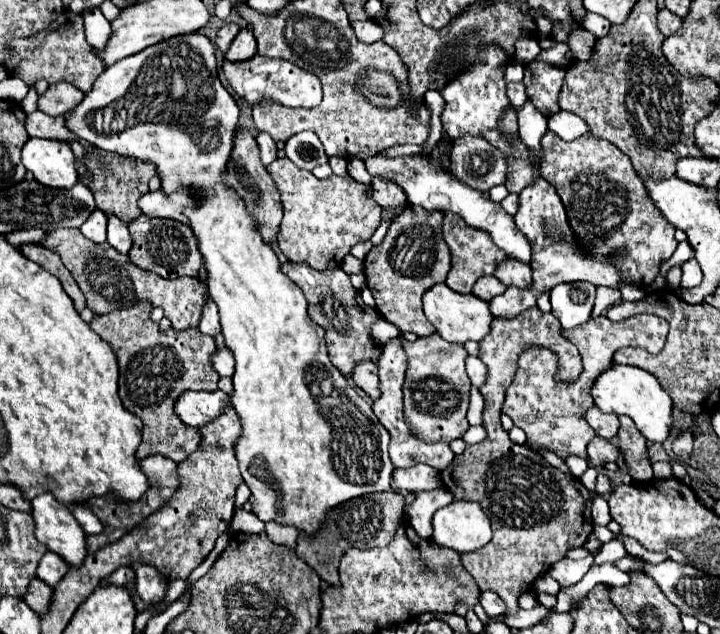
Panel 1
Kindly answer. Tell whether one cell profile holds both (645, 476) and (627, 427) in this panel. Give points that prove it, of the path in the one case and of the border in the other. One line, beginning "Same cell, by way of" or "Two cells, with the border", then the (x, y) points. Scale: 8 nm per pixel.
Same cell, by way of (639, 469), (634, 436)

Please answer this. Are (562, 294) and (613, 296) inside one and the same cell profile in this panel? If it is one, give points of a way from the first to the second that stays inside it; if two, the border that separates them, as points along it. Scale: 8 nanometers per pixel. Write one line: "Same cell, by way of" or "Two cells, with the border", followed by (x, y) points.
Two cells, with the border (590, 318), (596, 301), (596, 286)

